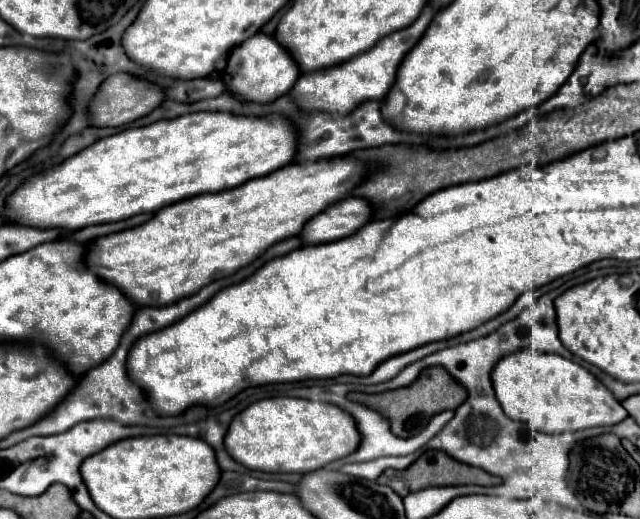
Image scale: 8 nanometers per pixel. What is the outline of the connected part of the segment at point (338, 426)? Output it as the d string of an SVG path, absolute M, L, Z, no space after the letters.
M270 397L248 405L234 415L224 437L228 455L240 465L266 473L308 473L336 459L342 459L360 445L360 433L354 419L330 403Z

